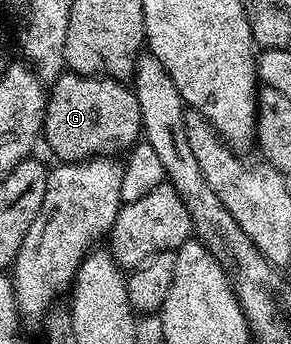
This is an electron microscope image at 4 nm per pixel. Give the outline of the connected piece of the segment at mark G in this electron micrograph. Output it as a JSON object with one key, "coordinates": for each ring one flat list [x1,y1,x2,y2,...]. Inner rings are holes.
{"coordinates":[[71,71,61,73,51,82,46,93,42,141,48,144,57,162,120,155,131,149,141,137,142,111,138,111,136,93,125,82]]}

